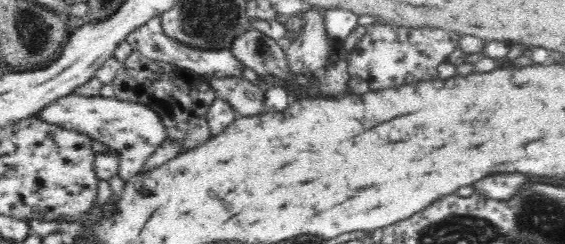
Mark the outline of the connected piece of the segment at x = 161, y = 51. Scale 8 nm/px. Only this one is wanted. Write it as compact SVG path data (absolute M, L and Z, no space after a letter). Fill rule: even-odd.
M159 16L153 17L140 27L136 27L132 33L128 34L126 40L134 50L139 51L144 57L154 61L172 63L196 76L243 77L241 71L245 66L231 54L230 49L206 51L180 43L163 32Z

